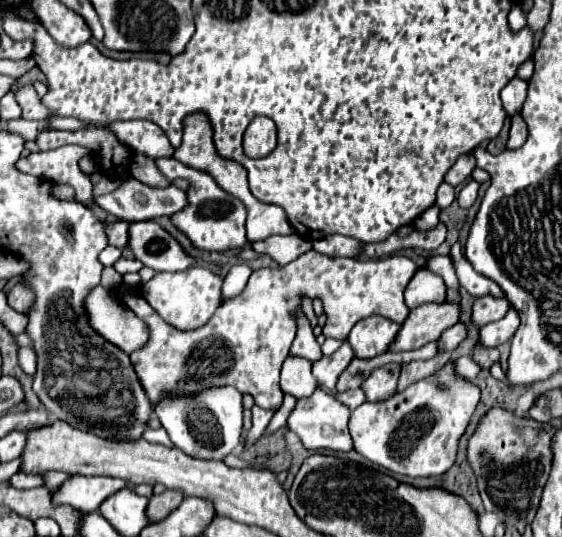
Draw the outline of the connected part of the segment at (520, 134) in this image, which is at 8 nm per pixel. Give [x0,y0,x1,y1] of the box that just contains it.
[507,116,525,148]

